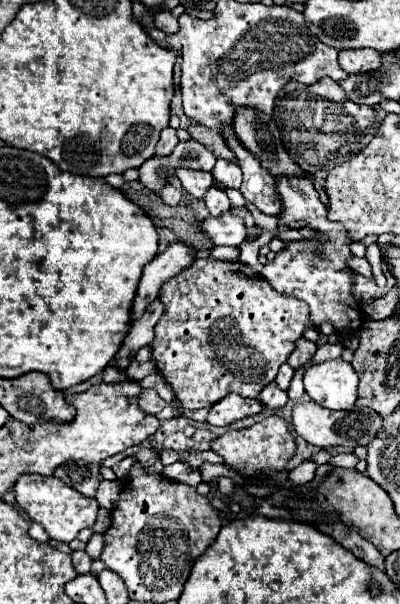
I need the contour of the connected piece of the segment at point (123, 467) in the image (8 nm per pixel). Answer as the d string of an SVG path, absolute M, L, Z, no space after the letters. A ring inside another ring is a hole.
M130 456L130 457L123 459L118 464L116 464L112 468L112 470L115 472L117 479L128 478L129 477L129 471L135 462L136 462L136 458L134 456Z

